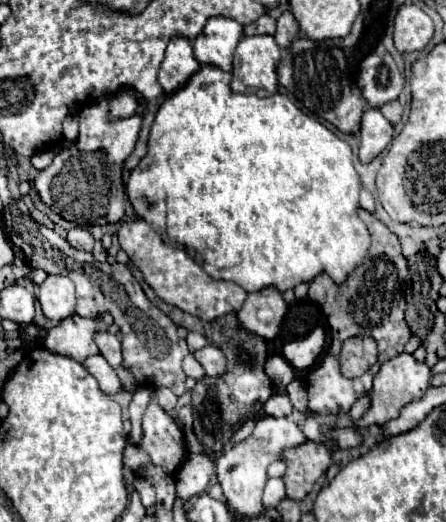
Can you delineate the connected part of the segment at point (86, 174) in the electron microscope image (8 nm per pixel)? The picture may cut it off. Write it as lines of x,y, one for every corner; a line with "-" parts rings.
110,95
82,109
80,135
74,141
74,145
62,149
54,157
54,161
46,169
42,169
34,179
40,199
62,219
74,221
80,227
106,225
124,217
126,193
122,183
122,165
126,157
134,151
142,123
142,109
132,119
110,121
108,101

